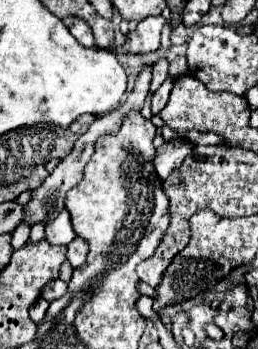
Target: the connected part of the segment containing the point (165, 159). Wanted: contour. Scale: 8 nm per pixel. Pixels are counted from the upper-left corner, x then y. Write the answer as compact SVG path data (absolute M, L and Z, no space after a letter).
M164 142L164 144L156 150L156 158L154 158L154 168L156 168L158 176L160 176L162 180L166 180L168 174L182 164L182 160L190 154L192 148L194 148L194 144L190 144L190 142L184 142L184 144L180 144L180 146L170 144L170 142Z

